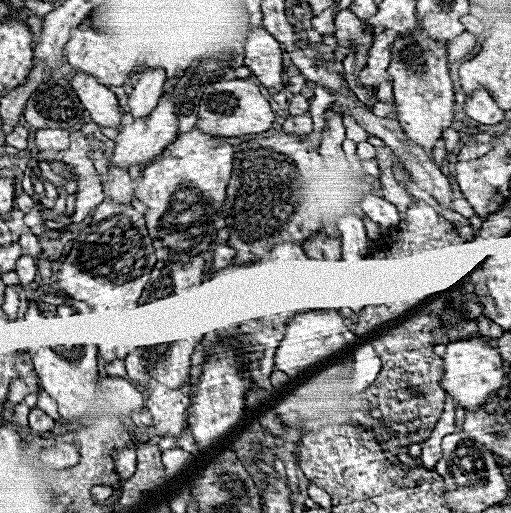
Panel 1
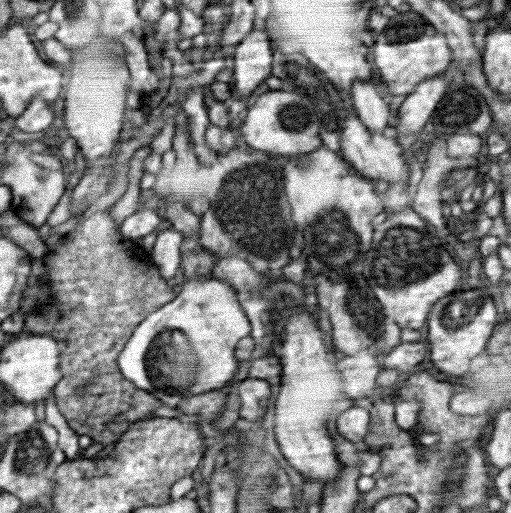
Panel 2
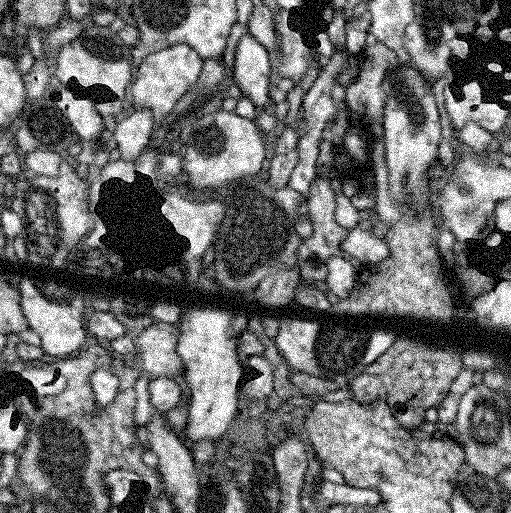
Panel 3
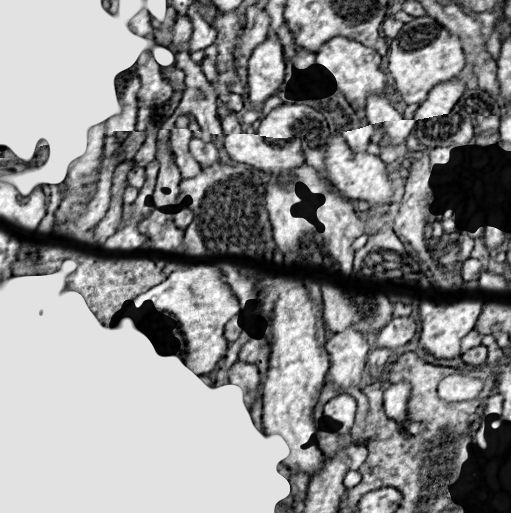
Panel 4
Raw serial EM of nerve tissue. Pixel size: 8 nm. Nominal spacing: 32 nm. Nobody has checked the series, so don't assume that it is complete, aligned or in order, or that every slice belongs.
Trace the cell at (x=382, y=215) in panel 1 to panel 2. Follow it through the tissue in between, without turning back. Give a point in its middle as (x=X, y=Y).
(x=143, y=223)

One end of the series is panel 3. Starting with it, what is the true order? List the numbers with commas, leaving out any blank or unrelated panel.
3, 4, 2, 1

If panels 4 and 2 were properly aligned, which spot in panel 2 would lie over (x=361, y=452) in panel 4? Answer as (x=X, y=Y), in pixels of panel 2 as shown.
(x=374, y=459)

